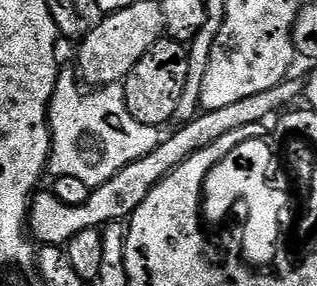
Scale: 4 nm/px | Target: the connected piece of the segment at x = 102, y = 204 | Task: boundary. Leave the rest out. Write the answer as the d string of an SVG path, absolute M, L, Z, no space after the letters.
M289 78L270 90L262 90L262 94L250 94L250 98L242 98L242 102L222 106L222 110L197 114L194 119L181 123L180 129L169 140L168 137L161 139L160 145L150 150L150 154L138 158L133 164L127 164L114 178L99 184L82 206L66 206L66 202L58 202L58 198L50 190L37 191L32 197L30 209L31 235L44 246L66 246L70 238L74 238L74 234L82 234L82 230L103 229L105 224L112 224L116 220L127 221L138 210L138 206L146 202L146 194L150 194L150 190L154 190L154 186L158 186L162 178L166 178L182 162L186 162L190 154L218 142L218 138L226 134L237 132L246 126L263 125L264 120L271 121L277 114L295 105L292 103L296 99L299 101L301 96L301 81Z

